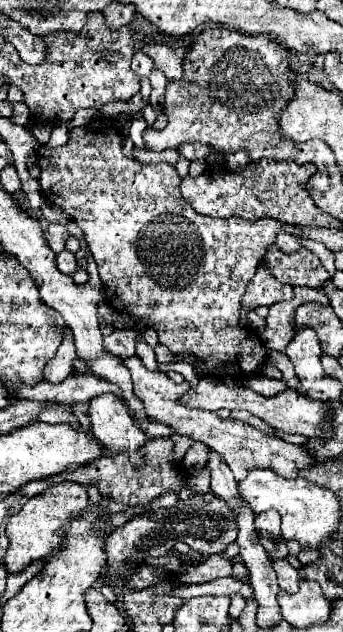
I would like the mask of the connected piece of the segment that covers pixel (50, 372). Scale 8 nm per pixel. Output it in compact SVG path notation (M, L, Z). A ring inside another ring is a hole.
M69 330L63 332L63 342L61 348L57 350L57 354L51 358L51 364L45 366L45 380L51 384L59 384L63 382L71 372L69 372L69 364L71 358L75 354L75 344L73 344L73 334Z

